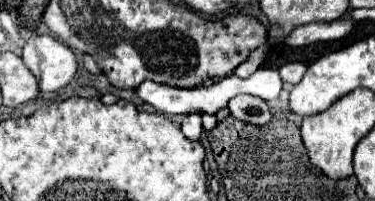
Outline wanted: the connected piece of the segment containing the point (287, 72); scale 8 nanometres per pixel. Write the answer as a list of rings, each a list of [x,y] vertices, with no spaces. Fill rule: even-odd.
[[[290,62],[279,68],[279,73],[284,82],[297,84],[302,79],[307,66],[301,62]]]

